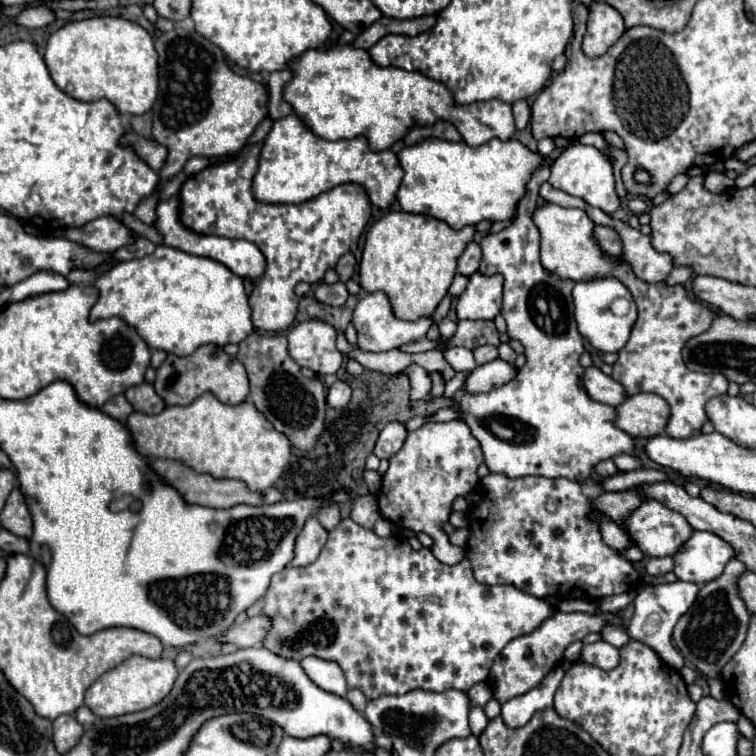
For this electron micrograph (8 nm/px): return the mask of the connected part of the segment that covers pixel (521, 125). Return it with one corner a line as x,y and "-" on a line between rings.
525,99
513,103
513,115
515,115
517,129
523,131
523,129
529,125
529,119
531,119
531,109
529,109
529,105
527,105

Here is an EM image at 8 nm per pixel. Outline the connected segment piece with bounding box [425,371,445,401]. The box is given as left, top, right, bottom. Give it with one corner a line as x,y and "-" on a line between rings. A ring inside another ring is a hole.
437,371
431,373
431,381
433,381
433,385
431,385
431,391
429,391
429,395
425,397
425,401
433,401
433,399
441,397
443,391
445,391
445,379
443,379
441,373
437,373

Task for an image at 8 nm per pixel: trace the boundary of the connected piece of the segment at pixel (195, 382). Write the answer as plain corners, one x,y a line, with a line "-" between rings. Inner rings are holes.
201,345
195,353
187,357
167,355
165,363
157,369
155,391
165,401
165,405
189,405
203,393
213,393
221,403
239,405
249,397
249,379
245,367
237,357
227,355
217,345

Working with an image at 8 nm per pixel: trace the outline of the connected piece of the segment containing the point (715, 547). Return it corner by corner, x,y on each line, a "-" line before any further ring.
693,531
693,535
673,555
675,575
679,581
691,581
697,585
709,583
719,577
735,551
729,543
715,533

